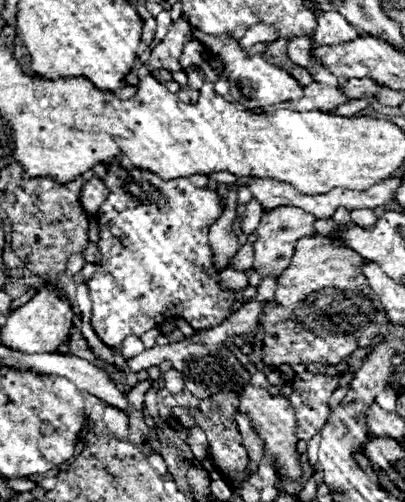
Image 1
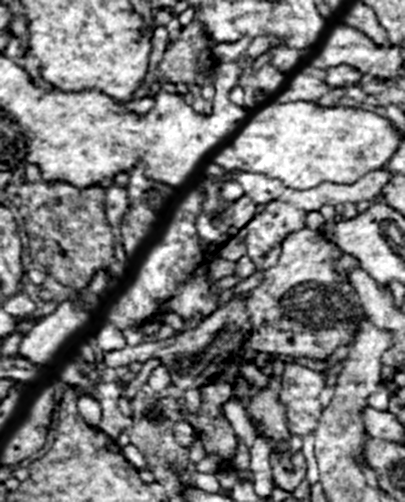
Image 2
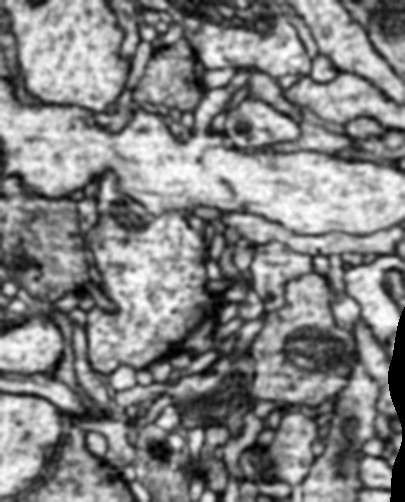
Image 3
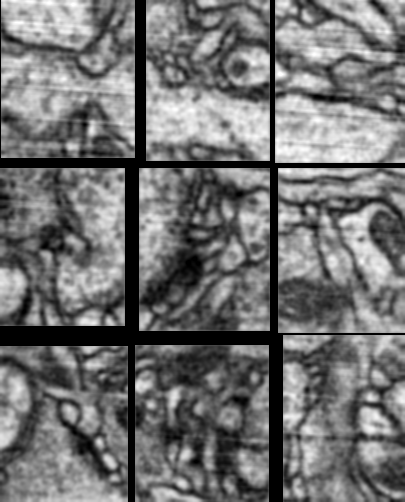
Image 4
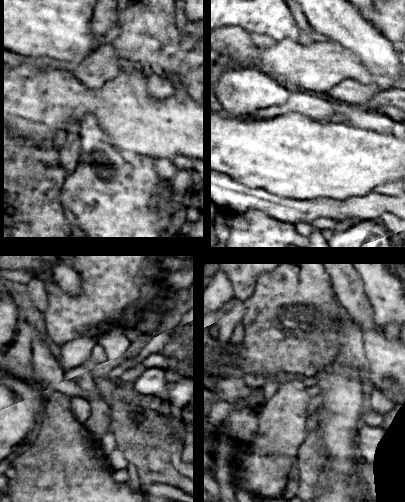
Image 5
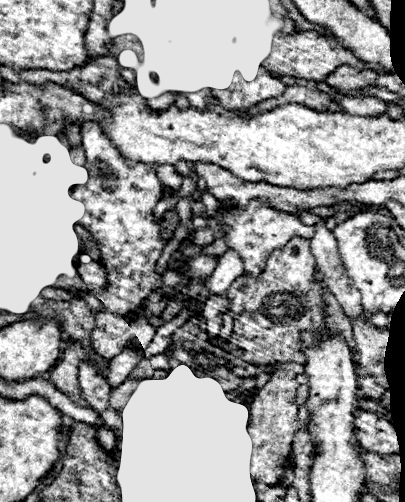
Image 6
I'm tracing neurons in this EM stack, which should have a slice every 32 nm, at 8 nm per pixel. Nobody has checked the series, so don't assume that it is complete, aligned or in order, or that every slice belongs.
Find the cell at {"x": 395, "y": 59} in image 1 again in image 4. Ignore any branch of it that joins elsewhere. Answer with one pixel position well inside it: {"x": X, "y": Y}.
{"x": 328, "y": 42}

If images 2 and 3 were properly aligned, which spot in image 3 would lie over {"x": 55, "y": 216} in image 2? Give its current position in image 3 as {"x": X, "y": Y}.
{"x": 31, "y": 232}

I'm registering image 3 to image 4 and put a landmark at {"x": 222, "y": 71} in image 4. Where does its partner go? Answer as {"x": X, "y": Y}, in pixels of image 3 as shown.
{"x": 226, "y": 131}

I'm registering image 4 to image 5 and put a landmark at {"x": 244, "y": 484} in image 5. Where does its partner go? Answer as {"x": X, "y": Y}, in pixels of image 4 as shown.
{"x": 230, "y": 475}

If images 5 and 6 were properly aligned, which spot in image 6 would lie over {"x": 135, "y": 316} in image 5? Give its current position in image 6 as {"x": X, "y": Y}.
{"x": 160, "y": 305}

